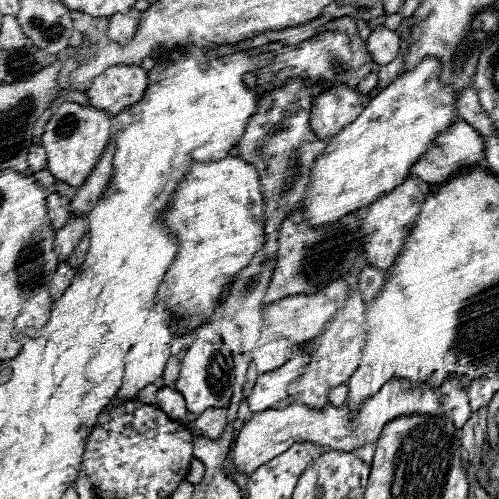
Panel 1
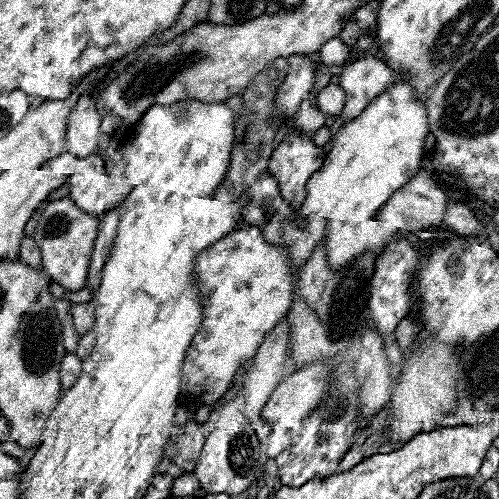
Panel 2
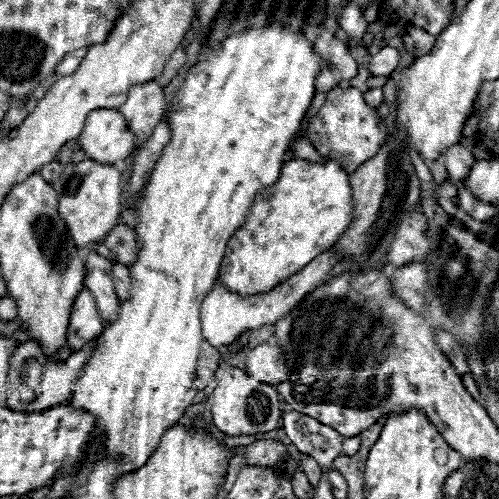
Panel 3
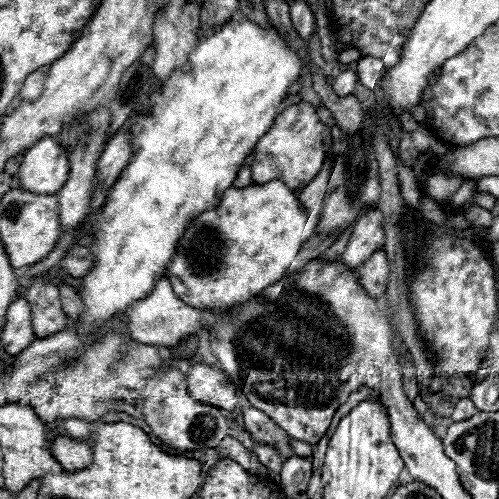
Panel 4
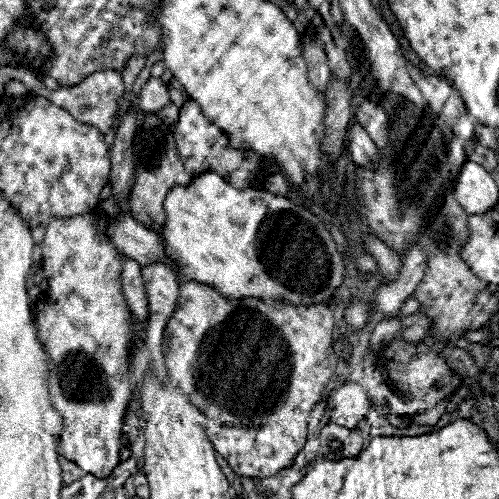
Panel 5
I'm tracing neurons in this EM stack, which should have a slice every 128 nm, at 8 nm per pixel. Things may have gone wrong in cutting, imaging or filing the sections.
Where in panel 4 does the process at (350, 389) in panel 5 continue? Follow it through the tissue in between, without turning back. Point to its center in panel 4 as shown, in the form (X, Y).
(209, 385)

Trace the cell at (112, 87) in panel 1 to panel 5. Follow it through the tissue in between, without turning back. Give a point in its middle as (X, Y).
(476, 192)

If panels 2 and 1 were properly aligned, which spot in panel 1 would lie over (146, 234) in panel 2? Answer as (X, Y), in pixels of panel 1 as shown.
(152, 143)

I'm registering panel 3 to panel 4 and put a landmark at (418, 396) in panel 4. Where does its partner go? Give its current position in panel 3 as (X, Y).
(475, 393)

